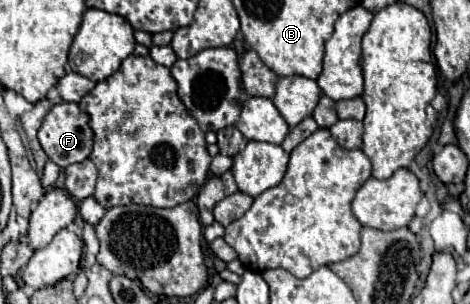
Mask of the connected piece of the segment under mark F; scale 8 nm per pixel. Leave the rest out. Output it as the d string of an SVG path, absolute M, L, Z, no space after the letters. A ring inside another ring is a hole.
M76 103L54 105L42 121L38 139L46 155L62 169L88 159L92 151L92 129Z

